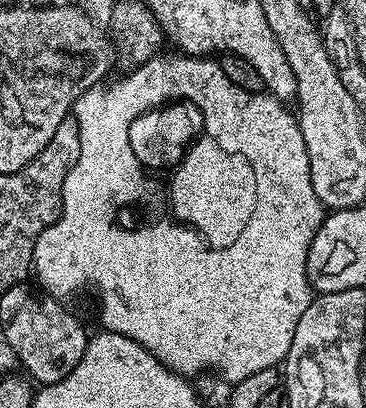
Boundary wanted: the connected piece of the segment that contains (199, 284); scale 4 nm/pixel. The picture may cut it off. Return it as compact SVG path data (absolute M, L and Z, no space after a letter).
M160 53L153 56L145 65L135 67L132 71L126 72L127 79L119 79L116 83L108 82L106 86L90 87L89 90L75 102L73 108L73 127L76 132L81 129L83 123L93 123L93 117L97 113L105 113L105 101L111 103L111 115L125 115L125 121L133 120L141 114L151 110L171 110L177 107L179 102L189 102L191 107L197 112L202 113L202 126L199 127L198 135L194 143L211 143L211 147L219 147L219 151L243 151L243 155L251 155L251 167L255 167L255 175L259 175L259 204L263 206L260 215L179 215L173 210L164 209L164 211L126 211L126 207L135 207L147 195L151 183L147 180L147 175L143 172L140 156L135 155L134 151L79 151L75 164L68 171L65 177L63 191L63 209L59 213L59 218L51 223L37 237L35 248L31 254L33 264L34 278L39 278L39 283L44 287L44 292L50 293L54 298L63 301L66 295L71 295L75 291L75 279L95 279L99 286L99 299L103 304L99 307L99 319L102 330L121 333L137 345L149 349L157 361L164 363L169 370L174 371L176 375L184 377L196 377L202 371L216 371L221 378L227 382L227 385L234 385L245 381L245 377L253 377L253 373L261 373L261 369L270 367L278 368L284 362L293 345L293 337L297 329L297 321L301 321L301 313L309 309L313 298L311 283L307 279L307 254L309 245L317 233L317 229L323 223L325 208L323 202L313 193L313 181L309 177L309 153L305 153L305 137L301 137L298 118L293 114L286 102L276 99L270 93L263 91L246 91L237 89L225 77L218 61L211 57L200 57L197 55L185 55L174 53L167 55Z

